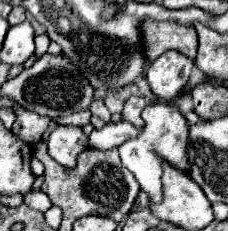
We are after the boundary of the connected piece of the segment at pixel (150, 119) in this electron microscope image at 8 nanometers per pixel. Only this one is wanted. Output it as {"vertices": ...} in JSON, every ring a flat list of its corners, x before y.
{"vertices":[[158,102,148,106,142,112,142,118,146,122,142,134,134,140,124,142,118,148,122,164,134,174,138,180,142,192,148,196,152,204,160,204,162,200,162,162,170,164,172,168,178,168,186,174,190,174,190,164,186,156,186,146,188,146,188,122,180,114,178,106,172,106,170,102]]}

